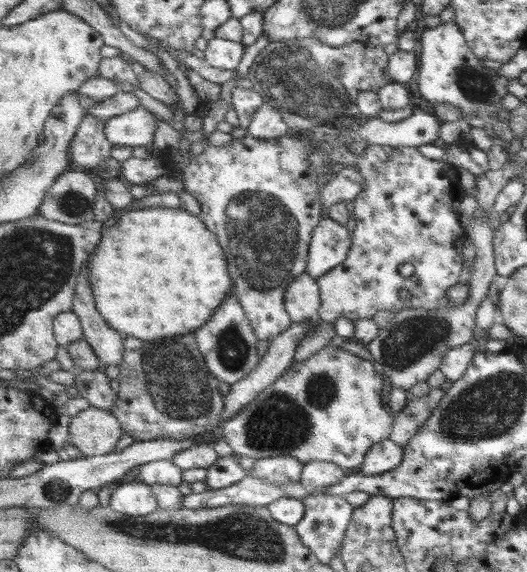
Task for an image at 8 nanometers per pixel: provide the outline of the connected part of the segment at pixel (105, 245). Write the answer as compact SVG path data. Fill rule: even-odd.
M148 207L146 210L124 212L114 226L103 229L100 244L89 260L89 277L97 301L97 309L101 311L101 315L106 319L106 322L109 322L109 325L123 336L132 336L143 342L194 333L213 317L214 311L222 304L222 299L231 295L235 290L233 278L229 273L225 250L222 248L217 234L214 234L214 231L210 230L200 217L178 207Z

